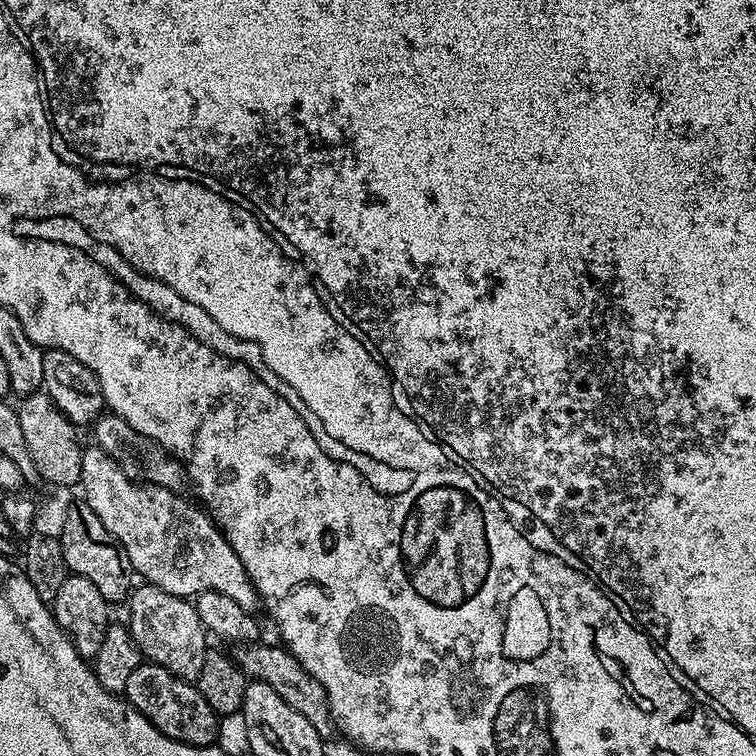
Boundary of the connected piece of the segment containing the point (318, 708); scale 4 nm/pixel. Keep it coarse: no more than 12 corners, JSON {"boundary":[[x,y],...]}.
{"boundary":[[283,646],[237,647],[237,667],[266,682],[320,736],[334,732],[326,690]]}

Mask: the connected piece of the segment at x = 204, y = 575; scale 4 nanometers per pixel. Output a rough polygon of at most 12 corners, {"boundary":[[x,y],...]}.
{"boundary":[[84,448],[83,503],[141,581],[255,613],[203,507]]}

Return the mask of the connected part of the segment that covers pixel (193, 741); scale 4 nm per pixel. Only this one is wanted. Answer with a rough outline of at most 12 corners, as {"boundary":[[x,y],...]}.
{"boundary":[[141,662],[122,693],[166,738],[207,748],[221,722],[195,683]]}

